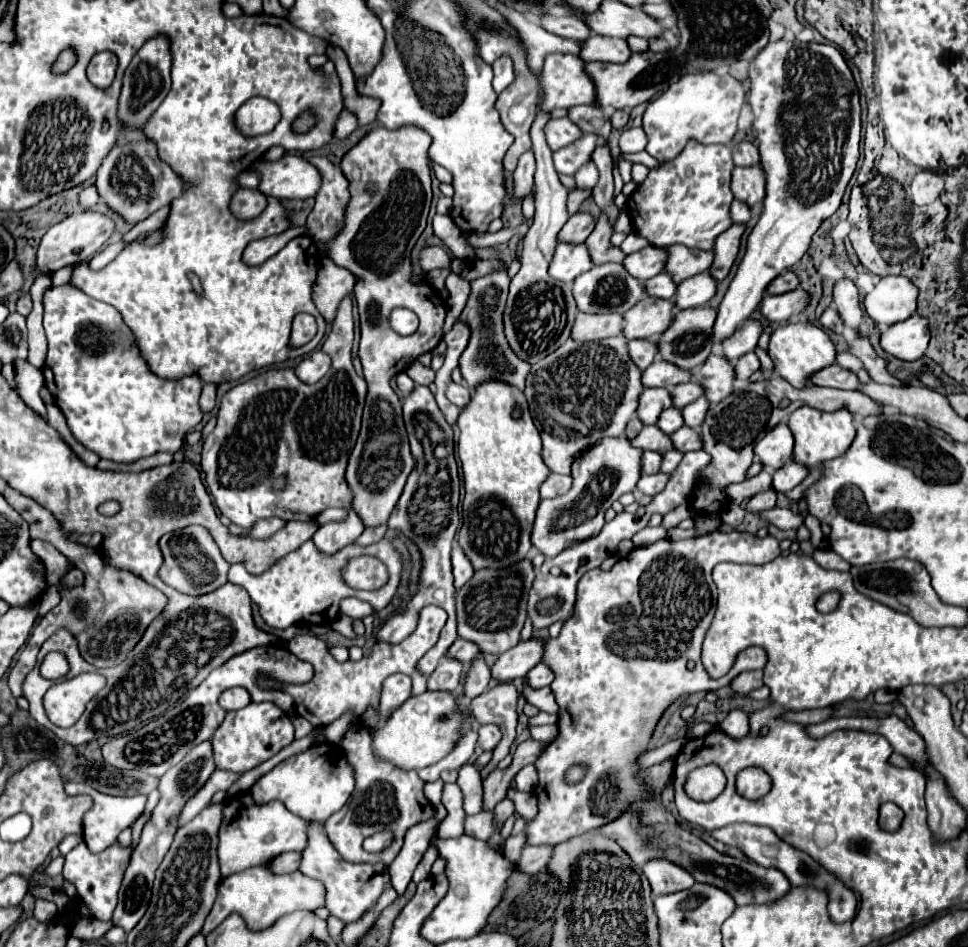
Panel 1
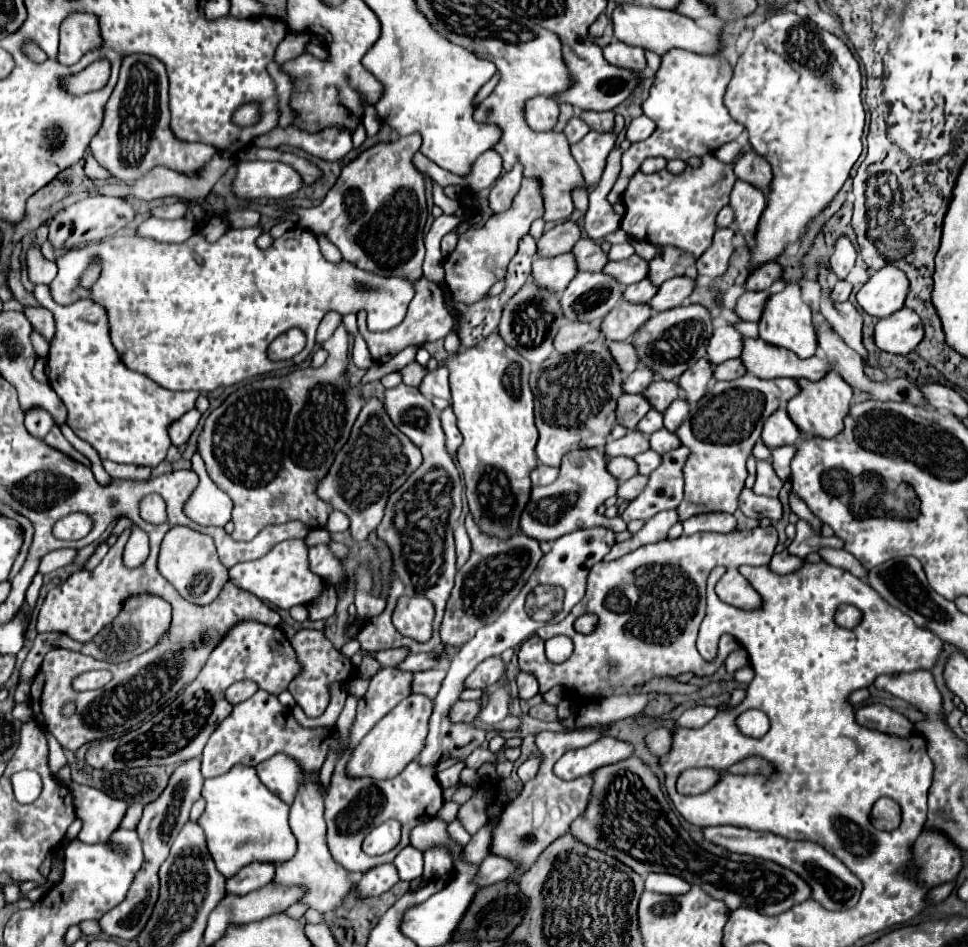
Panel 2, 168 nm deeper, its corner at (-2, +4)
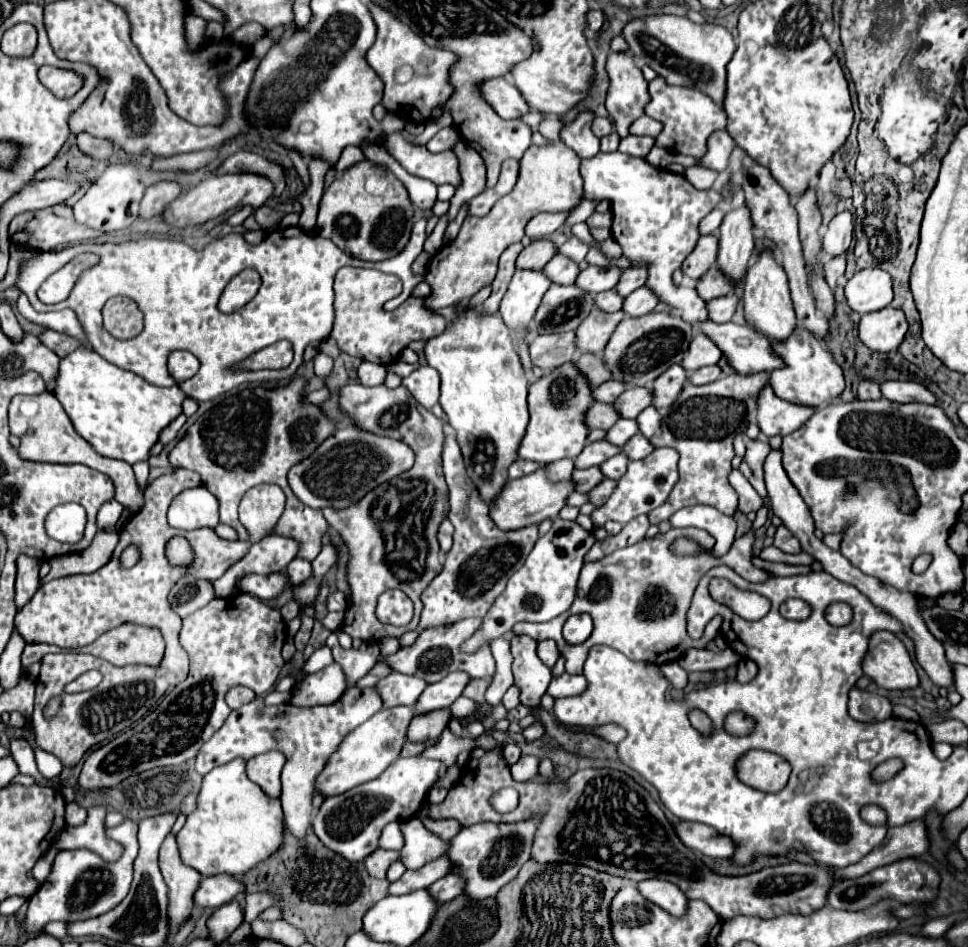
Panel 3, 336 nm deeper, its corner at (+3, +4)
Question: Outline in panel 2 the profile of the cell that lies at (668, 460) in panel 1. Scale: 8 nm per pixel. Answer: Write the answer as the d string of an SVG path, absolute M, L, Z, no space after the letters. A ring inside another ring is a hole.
M646 451L646 453L640 453L638 457L634 457L634 459L638 459L638 473L640 475L648 475L648 473L652 473L660 463L662 463L662 455L660 453L656 453L656 451Z

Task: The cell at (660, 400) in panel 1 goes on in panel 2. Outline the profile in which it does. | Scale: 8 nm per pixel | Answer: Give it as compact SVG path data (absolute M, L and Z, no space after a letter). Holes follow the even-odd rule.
M622 395L618 399L618 423L624 425L628 431L636 429L638 421L652 409L650 401L642 395Z

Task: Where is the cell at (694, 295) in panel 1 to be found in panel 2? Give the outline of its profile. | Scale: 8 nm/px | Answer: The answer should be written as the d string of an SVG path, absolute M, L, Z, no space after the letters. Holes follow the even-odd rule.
M680 275L674 279L668 279L660 285L658 293L654 295L654 299L650 301L654 311L666 311L666 309L674 309L678 307L686 297L690 297L690 293L696 287L696 279Z

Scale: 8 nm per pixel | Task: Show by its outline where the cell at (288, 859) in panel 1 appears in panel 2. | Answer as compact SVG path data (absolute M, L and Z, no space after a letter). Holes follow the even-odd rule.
M250 863L246 869L236 873L226 881L226 891L236 895L246 895L254 889L268 885L276 875L276 863Z

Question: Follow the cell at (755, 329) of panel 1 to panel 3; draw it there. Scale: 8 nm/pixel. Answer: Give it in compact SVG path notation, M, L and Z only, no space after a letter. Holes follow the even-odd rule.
M697 333L685 351L681 367L685 371L697 371L699 367L715 365L719 357L721 357L721 349L717 349L717 345L713 345L713 341L709 341L705 335Z

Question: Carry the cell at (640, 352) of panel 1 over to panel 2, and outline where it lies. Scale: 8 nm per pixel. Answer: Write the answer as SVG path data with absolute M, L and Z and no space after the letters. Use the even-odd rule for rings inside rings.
M608 341L610 351L614 353L614 359L618 361L618 367L622 373L630 375L638 367L638 353L630 341Z

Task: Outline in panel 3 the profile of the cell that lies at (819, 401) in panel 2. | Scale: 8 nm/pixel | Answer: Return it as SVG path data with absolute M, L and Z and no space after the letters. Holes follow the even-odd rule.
M795 327L795 331L783 341L771 339L771 349L785 363L785 367L773 369L769 375L769 381L771 381L777 397L799 403L799 405L821 407L821 405L829 403L831 399L839 397L841 391L845 389L843 371L837 365L837 361L833 359L831 351L825 347L823 341L813 337L813 333L807 331L805 327Z

